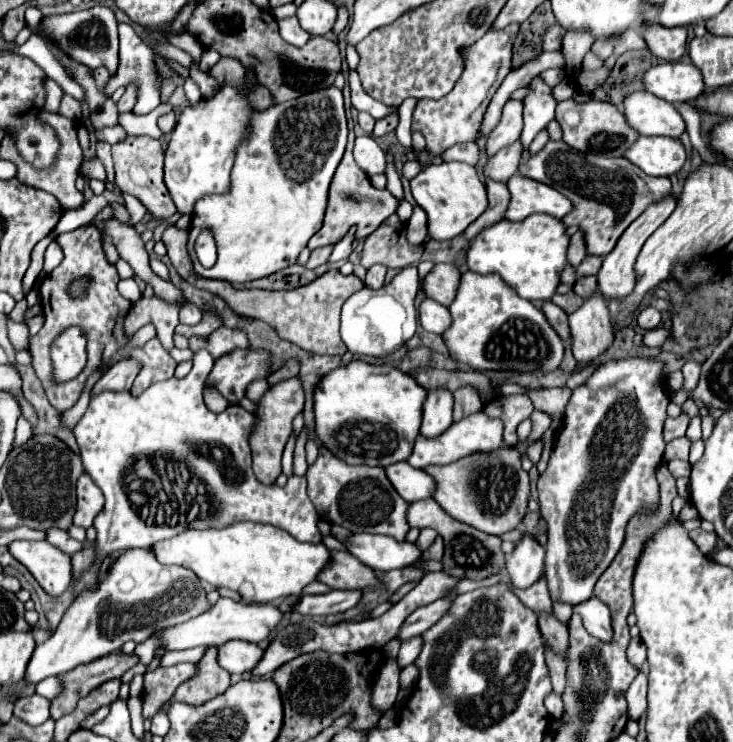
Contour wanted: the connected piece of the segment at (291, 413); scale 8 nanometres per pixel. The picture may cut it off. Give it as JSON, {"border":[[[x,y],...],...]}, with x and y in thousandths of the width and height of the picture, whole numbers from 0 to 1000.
{"border":[[[405,507],[370,520],[364,526],[364,531],[353,539],[353,553],[351,553],[353,569],[342,588],[342,606],[345,606],[345,636],[362,652],[375,650],[378,642],[383,639],[383,612],[386,612],[389,596],[400,580],[397,569],[400,569],[402,558],[413,553],[413,542],[416,542],[413,515]]]}

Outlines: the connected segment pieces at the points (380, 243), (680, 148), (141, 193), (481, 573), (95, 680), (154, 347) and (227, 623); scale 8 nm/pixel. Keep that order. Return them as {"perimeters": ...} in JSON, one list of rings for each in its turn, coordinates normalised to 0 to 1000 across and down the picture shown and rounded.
{"perimeters":[[[[536,288],[509,315],[501,318],[492,356],[498,361],[509,356],[523,356],[528,361],[547,364],[553,358],[574,353],[574,342],[574,332],[558,332],[553,321],[553,302],[544,296],[542,288]]],[[[874,183],[864,199],[858,199],[853,213],[885,237],[918,237],[932,226],[937,205],[929,189]]],[[[173,183],[162,194],[154,194],[154,218],[157,218],[157,248],[171,261],[181,261],[198,275],[209,296],[233,294],[241,283],[222,248],[222,202],[217,189],[203,183]]],[[[593,674],[563,677],[558,682],[555,704],[558,704],[558,709],[591,712],[602,720],[602,725],[607,730],[607,752],[602,755],[604,768],[607,768],[607,774],[613,774],[618,779],[659,782],[659,779],[667,779],[673,774],[683,774],[689,765],[689,744],[683,741],[683,725],[681,722],[670,722],[670,720],[653,717],[651,712],[645,712],[640,706],[623,704]]],[[[157,879],[143,887],[132,887],[116,898],[100,900],[86,911],[86,919],[89,919],[86,935],[70,946],[70,968],[80,970],[83,965],[97,962],[113,938],[119,938],[124,930],[130,930],[146,916],[165,914],[187,892],[190,892],[187,881]]],[[[203,458],[192,469],[179,469],[176,485],[187,485],[192,491],[192,501],[184,509],[184,534],[211,515],[236,509],[241,496],[241,488],[222,472],[217,458]]],[[[299,806],[299,811],[280,827],[261,833],[258,838],[225,846],[220,852],[220,871],[225,876],[252,876],[266,871],[302,871],[312,863],[334,863],[353,868],[367,860],[367,854],[383,841],[386,825],[372,814],[334,814],[318,811],[315,806]]]]}

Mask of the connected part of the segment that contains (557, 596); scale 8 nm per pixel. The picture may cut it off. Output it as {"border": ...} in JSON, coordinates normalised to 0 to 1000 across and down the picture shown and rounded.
{"border":[[[888,482],[831,485],[812,499],[812,504],[795,520],[782,526],[746,633],[733,647],[738,695],[749,709],[749,728],[744,736],[744,779],[757,811],[787,817],[804,809],[820,771],[831,765],[850,733],[858,698],[874,682],[888,682],[899,671],[894,633],[907,606],[902,582],[910,563],[907,550],[913,544],[913,531],[905,523],[907,507],[902,496],[905,491]]]}

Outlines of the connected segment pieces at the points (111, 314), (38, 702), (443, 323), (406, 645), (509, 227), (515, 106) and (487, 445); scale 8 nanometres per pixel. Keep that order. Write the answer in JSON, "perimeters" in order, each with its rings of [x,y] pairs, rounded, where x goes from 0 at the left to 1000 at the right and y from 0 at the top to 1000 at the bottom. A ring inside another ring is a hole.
{"perimeters":[[[[127,302],[108,307],[102,313],[94,313],[94,315],[83,315],[78,321],[78,326],[89,340],[89,348],[72,367],[67,367],[59,375],[59,380],[53,385],[53,402],[56,402],[56,418],[61,426],[61,437],[53,445],[53,450],[42,456],[40,474],[45,480],[45,499],[50,501],[50,509],[56,512],[70,547],[75,553],[86,555],[108,539],[119,509],[127,501],[141,504],[143,499],[149,499],[154,480],[162,477],[179,461],[179,456],[171,453],[171,447],[168,447],[168,431],[171,431],[173,420],[179,418],[181,407],[171,404],[160,394],[160,380],[162,380],[160,361],[154,356],[149,356],[143,337],[141,337],[141,326],[138,326],[138,313]],[[108,372],[121,372],[127,377],[127,383],[116,402],[97,402],[97,399],[91,399],[91,385],[97,383],[97,377],[102,377]],[[97,439],[116,442],[116,453],[121,458],[119,496],[116,496],[116,501],[111,501],[111,507],[105,507],[89,518],[72,518],[72,512],[67,512],[67,507],[72,507],[72,491],[67,491],[67,469],[72,466],[72,458],[83,447],[89,447],[89,442],[97,442]]],[[[48,935],[48,938],[34,938],[20,946],[18,965],[31,970],[40,978],[53,978],[61,970],[67,970],[67,943]]],[[[580,402],[572,412],[572,434],[583,447],[604,450],[607,442],[613,442],[613,437],[615,437],[613,415]]],[[[572,857],[550,865],[550,868],[547,868],[547,876],[544,876],[544,884],[542,884],[544,900],[553,900],[553,898],[563,895],[566,884],[572,881],[572,876],[574,876],[574,860],[572,860]]],[[[727,288],[711,299],[683,296],[645,323],[637,358],[651,369],[678,367],[716,404],[752,404],[765,380],[765,367],[774,358],[776,321],[774,305],[749,288]]],[[[694,135],[686,146],[686,156],[683,164],[678,167],[678,173],[667,181],[664,194],[662,194],[662,205],[664,210],[673,210],[678,202],[700,194],[714,173],[714,162],[711,162],[711,135]]],[[[659,555],[637,561],[626,569],[618,571],[618,577],[613,577],[607,582],[607,588],[596,588],[591,593],[583,593],[577,588],[572,588],[566,593],[566,604],[558,615],[558,625],[566,631],[583,631],[591,625],[618,625],[618,620],[629,620],[629,615],[643,615],[645,609],[673,609],[675,604],[686,604],[686,571],[678,563],[667,563]]]]}

